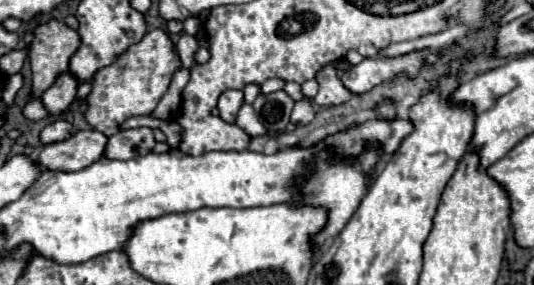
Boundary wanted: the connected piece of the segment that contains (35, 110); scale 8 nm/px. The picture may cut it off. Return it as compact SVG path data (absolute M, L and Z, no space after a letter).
M51 20L49 24L45 26L39 26L33 34L33 42L31 42L31 50L29 50L29 62L31 62L31 70L33 70L33 86L31 86L31 98L27 100L27 104L23 106L23 116L29 118L29 120L41 120L47 116L47 110L43 106L39 106L39 100L41 100L41 94L53 86L53 82L63 74L67 72L69 68L69 60L71 56L77 52L81 44L81 38L75 30L67 28L65 22L59 22L59 20Z

